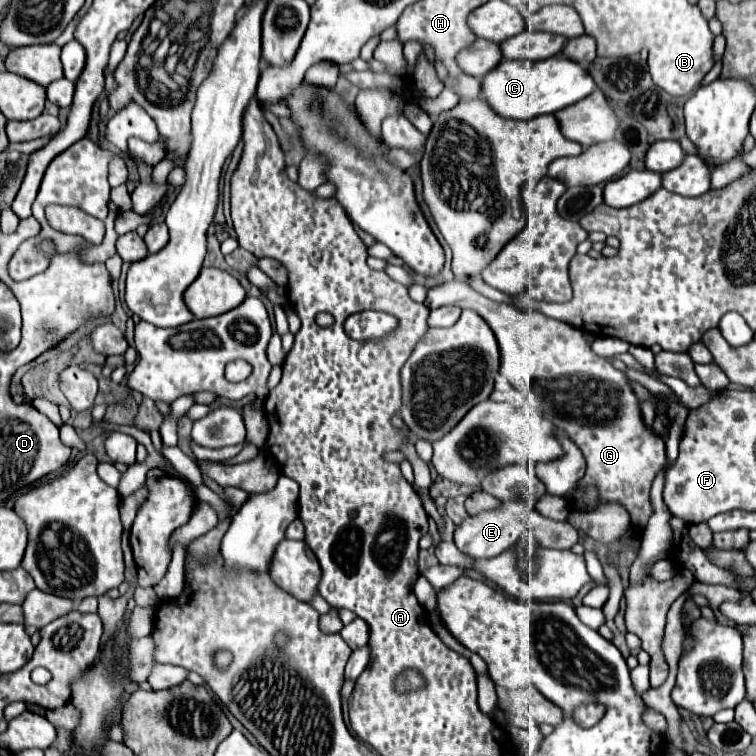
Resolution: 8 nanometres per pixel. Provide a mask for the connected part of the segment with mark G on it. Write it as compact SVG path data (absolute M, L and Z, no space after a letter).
M460 280L430 288L424 306L430 310L438 306L470 308L486 320L500 348L500 366L492 391L495 387L497 391L507 392L512 384L546 420L558 430L564 430L584 452L586 474L564 500L574 502L578 490L596 486L600 504L612 502L628 510L632 530L628 548L638 550L642 532L654 512L650 486L654 476L666 466L666 446L664 438L646 426L628 376L616 370L610 360L596 356L580 328L538 312L522 312L510 304L494 302Z

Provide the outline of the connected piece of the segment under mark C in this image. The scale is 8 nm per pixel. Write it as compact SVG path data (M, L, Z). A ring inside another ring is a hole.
M546 58L546 60L502 60L494 70L482 78L482 100L502 118L530 120L542 114L554 114L582 98L586 98L596 84L590 74L574 60Z

